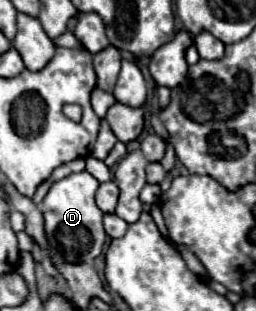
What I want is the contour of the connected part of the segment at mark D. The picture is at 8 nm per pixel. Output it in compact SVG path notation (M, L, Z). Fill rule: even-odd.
M84 170L84 172L70 174L70 176L54 182L42 200L46 236L66 262L92 264L94 258L102 252L106 232L102 226L102 212L98 210L98 206L94 202L96 188L98 188L98 180Z

